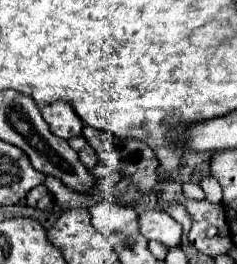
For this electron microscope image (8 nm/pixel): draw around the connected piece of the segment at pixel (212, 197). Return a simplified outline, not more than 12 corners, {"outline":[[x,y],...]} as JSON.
{"outline":[[213,176],[199,180],[205,200],[221,202],[221,186]]}

